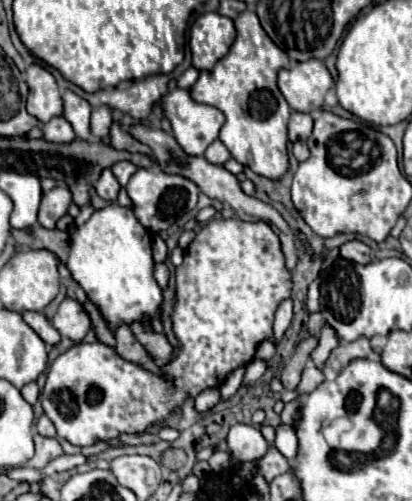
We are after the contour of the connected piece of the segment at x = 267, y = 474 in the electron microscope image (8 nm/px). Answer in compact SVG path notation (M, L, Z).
M270 447L266 457L260 461L260 473L264 475L266 481L272 481L274 477L282 475L288 469L288 461L280 455L276 447Z

